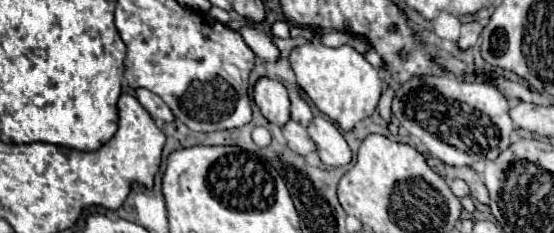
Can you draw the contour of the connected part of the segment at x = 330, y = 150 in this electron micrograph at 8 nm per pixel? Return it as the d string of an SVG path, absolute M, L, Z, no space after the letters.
M320 115L314 117L314 121L308 125L308 133L316 141L318 157L322 159L324 165L340 167L352 161L352 153L344 135L330 119L320 117Z

